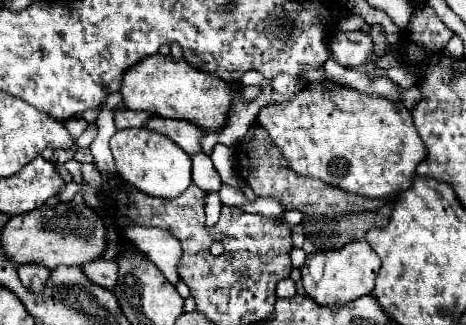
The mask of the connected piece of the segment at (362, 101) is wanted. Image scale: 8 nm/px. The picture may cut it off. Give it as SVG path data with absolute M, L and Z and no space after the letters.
M330 80L307 85L289 102L264 107L258 113L258 123L262 123L262 127L270 133L272 141L280 147L296 173L364 197L388 197L396 191L410 189L416 165L426 157L426 147L412 123L412 115L402 103L396 103L388 97L366 95Z

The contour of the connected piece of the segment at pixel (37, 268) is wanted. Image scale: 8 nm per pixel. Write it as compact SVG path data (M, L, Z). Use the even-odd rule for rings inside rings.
M18 265L18 275L20 281L30 287L30 291L42 291L42 285L46 283L46 279L50 277L50 269L46 269L44 265Z

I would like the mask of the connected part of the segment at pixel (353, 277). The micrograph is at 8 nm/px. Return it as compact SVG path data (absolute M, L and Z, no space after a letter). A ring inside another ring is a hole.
M354 241L342 249L324 251L324 265L306 263L302 267L302 283L304 283L306 295L312 297L318 305L324 305L324 307L344 305L362 295L372 293L378 269L380 269L380 261L378 261L378 255L370 249L370 245L366 241Z

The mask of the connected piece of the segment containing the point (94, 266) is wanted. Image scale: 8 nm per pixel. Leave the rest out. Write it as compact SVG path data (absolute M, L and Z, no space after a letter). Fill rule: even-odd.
M96 259L96 261L86 263L82 269L90 277L90 281L94 281L106 289L114 289L116 279L118 279L118 263L116 261Z

